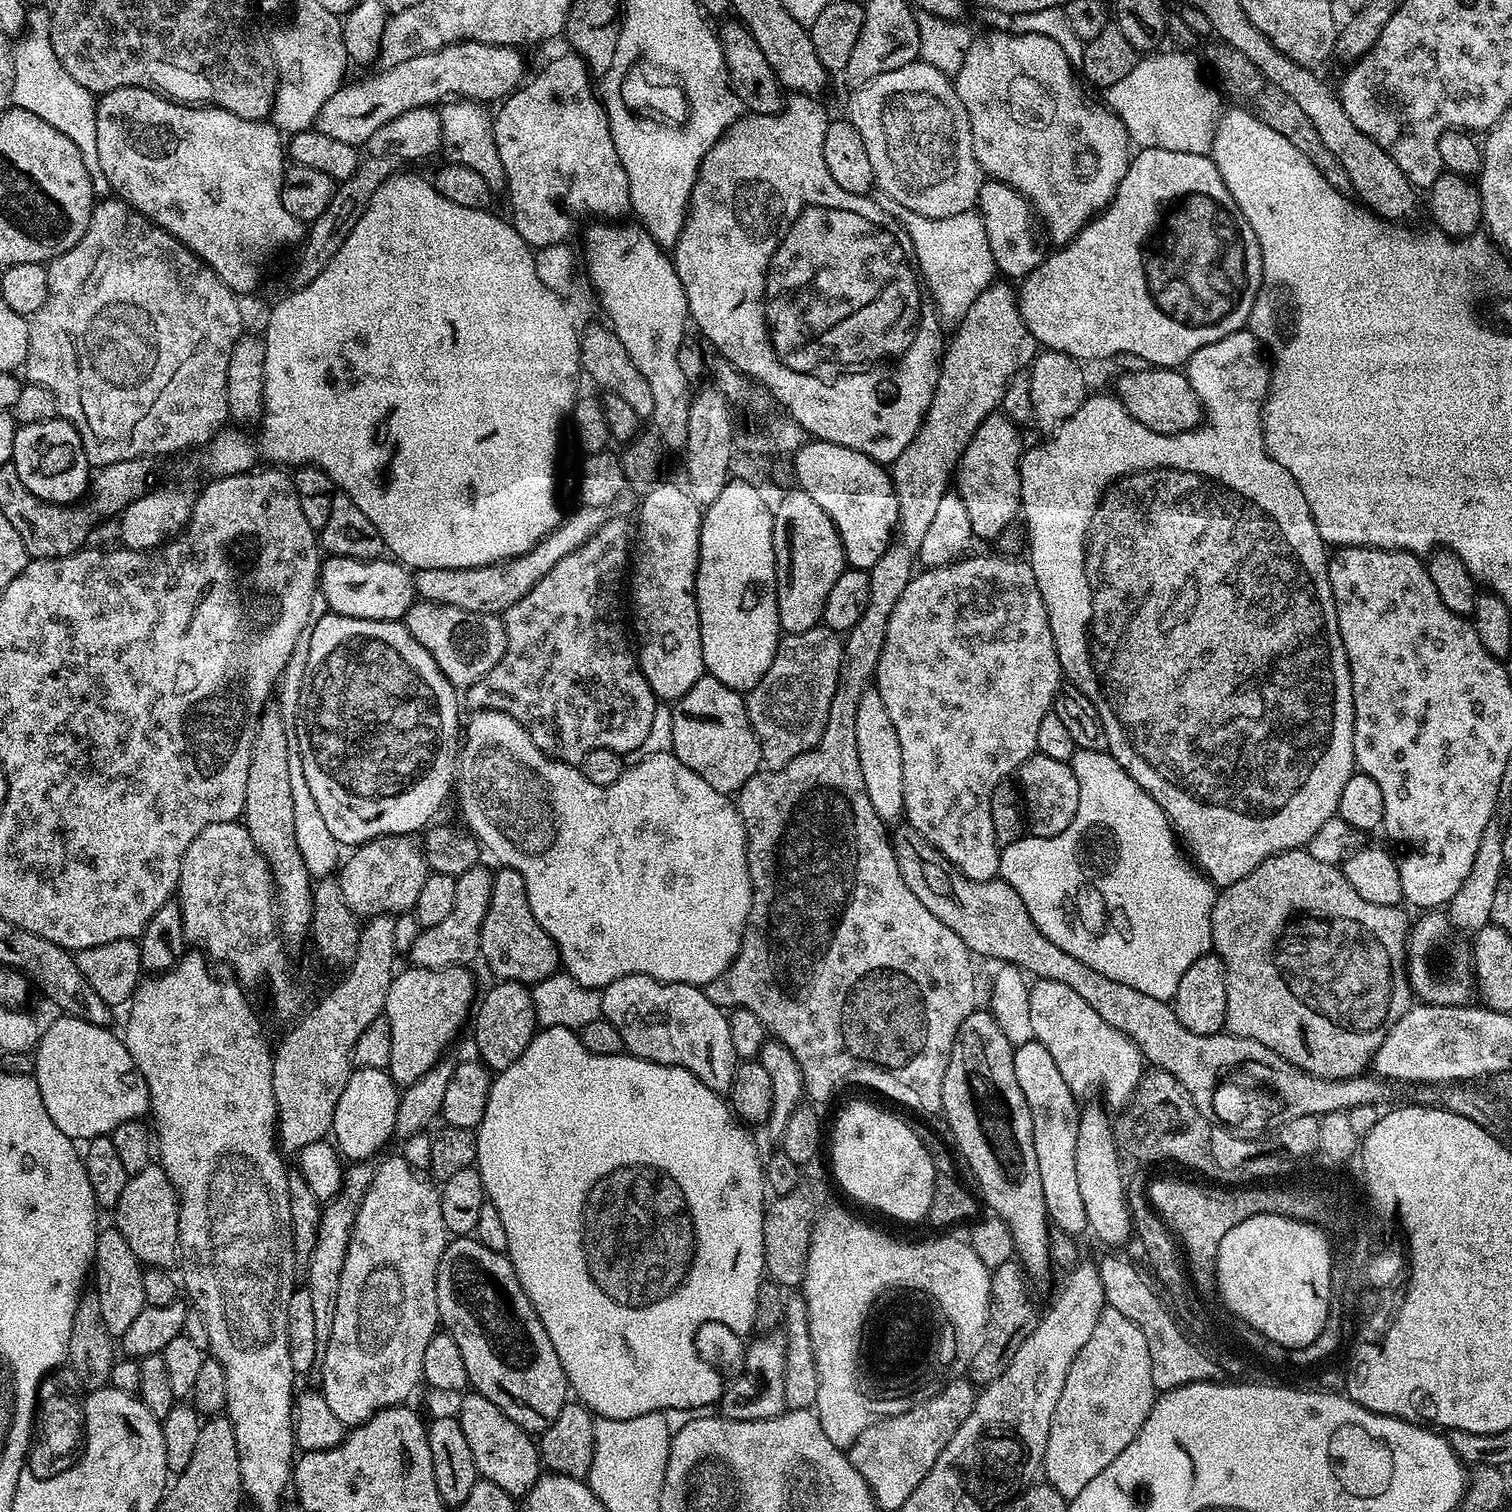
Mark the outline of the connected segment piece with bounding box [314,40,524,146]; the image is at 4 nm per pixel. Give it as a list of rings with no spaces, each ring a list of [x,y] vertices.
[[[462,40],[459,44],[451,44],[439,48],[437,52],[427,52],[418,58],[406,58],[406,62],[398,62],[398,66],[377,71],[377,76],[364,80],[361,84],[345,83],[318,110],[315,131],[330,134],[337,142],[350,142],[357,146],[367,145],[370,134],[376,133],[386,122],[394,122],[398,114],[406,114],[406,110],[439,106],[453,98],[489,102],[503,101],[521,87],[520,75],[524,72],[524,60],[520,57],[521,49],[506,44],[483,44],[477,40]]]

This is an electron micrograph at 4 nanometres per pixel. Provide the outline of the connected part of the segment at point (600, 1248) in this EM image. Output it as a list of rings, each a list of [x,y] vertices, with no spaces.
[[[562,1026],[540,1028],[536,1035],[532,1037],[530,1046],[526,1046],[526,1050],[522,1050],[522,1058],[518,1058],[518,1062],[514,1062],[514,1066],[506,1066],[506,1070],[493,1079],[484,1117],[480,1127],[475,1129],[476,1162],[474,1167],[482,1178],[487,1203],[493,1204],[498,1210],[498,1214],[502,1214],[502,1223],[506,1225],[506,1238],[508,1239],[506,1255],[512,1261],[514,1274],[518,1278],[522,1290],[526,1290],[542,1326],[546,1326],[546,1334],[550,1334],[550,1342],[554,1342],[554,1351],[558,1353],[558,1362],[562,1362],[562,1370],[568,1379],[568,1387],[574,1393],[575,1399],[597,1417],[638,1418],[642,1414],[650,1414],[651,1412],[667,1413],[668,1408],[700,1408],[696,1410],[704,1410],[707,1409],[704,1408],[707,1404],[715,1405],[719,1401],[726,1387],[726,1380],[722,1378],[724,1376],[721,1369],[713,1364],[708,1364],[699,1356],[699,1352],[695,1348],[696,1331],[703,1323],[718,1322],[723,1326],[728,1326],[740,1337],[747,1337],[755,1329],[755,1310],[758,1309],[759,1290],[766,1283],[764,1270],[765,1161],[762,1156],[760,1158],[760,1152],[756,1149],[756,1144],[747,1131],[751,1132],[741,1121],[734,1118],[734,1113],[726,1103],[725,1097],[719,1092],[710,1090],[710,1086],[706,1086],[698,1078],[694,1078],[694,1074],[690,1074],[690,1070],[679,1068],[673,1064],[655,1064],[631,1054],[618,1056],[590,1054],[590,1050],[586,1050],[586,1046],[582,1046],[579,1035],[573,1029],[563,1028]]]

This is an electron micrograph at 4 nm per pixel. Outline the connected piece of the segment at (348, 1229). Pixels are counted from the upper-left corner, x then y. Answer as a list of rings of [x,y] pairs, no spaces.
[[[352,1162],[344,1169],[344,1185],[339,1196],[327,1201],[323,1205],[318,1226],[318,1242],[314,1242],[314,1250],[310,1262],[306,1266],[308,1280],[306,1287],[310,1290],[312,1309],[314,1309],[314,1326],[318,1346],[323,1349],[330,1342],[330,1330],[334,1326],[334,1310],[336,1309],[336,1295],[338,1282],[342,1282],[342,1266],[346,1266],[346,1250],[352,1237],[352,1227],[360,1200],[372,1181],[374,1168],[368,1162]]]

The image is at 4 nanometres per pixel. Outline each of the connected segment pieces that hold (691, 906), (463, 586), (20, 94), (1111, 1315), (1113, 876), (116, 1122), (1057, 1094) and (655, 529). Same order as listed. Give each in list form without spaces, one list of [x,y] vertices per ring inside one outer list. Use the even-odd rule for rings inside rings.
[[[476,710],[471,713],[472,717],[467,717],[466,723],[462,728],[462,743],[458,748],[458,759],[456,761],[456,774],[454,780],[454,800],[460,803],[460,812],[464,815],[464,820],[469,824],[471,835],[475,836],[477,841],[482,845],[483,851],[488,852],[497,860],[497,865],[509,868],[510,870],[518,870],[518,874],[522,874],[522,882],[526,890],[526,898],[530,910],[534,914],[534,918],[538,922],[538,926],[542,926],[542,930],[546,930],[546,934],[550,934],[550,938],[556,943],[556,949],[560,955],[560,963],[563,971],[573,976],[582,986],[594,988],[597,990],[604,989],[610,982],[614,982],[623,976],[630,974],[642,974],[649,976],[655,980],[660,980],[663,984],[695,984],[703,986],[711,982],[714,978],[718,978],[732,964],[732,959],[738,954],[738,950],[742,946],[742,938],[744,937],[744,927],[748,921],[750,914],[750,906],[752,905],[752,879],[750,878],[750,870],[748,869],[748,835],[744,829],[744,820],[736,812],[736,805],[725,793],[714,790],[714,786],[710,786],[710,782],[698,778],[698,774],[694,774],[694,770],[690,770],[690,766],[683,764],[677,756],[673,756],[671,751],[659,752],[650,758],[646,758],[642,762],[625,767],[622,778],[618,778],[618,782],[614,782],[610,786],[603,788],[602,786],[594,786],[594,782],[590,782],[583,774],[580,773],[579,767],[566,764],[562,760],[553,760],[552,757],[546,755],[538,746],[534,746],[532,736],[528,733],[527,728],[523,728],[513,716],[509,716],[506,712],[490,712],[487,710]]]
[[[577,507],[577,512],[572,512],[563,517],[556,529],[549,536],[544,537],[526,554],[515,556],[512,560],[501,560],[498,564],[487,564],[481,568],[418,568],[415,569],[412,585],[416,587],[416,595],[419,599],[429,600],[435,604],[442,606],[458,606],[458,610],[470,610],[471,612],[491,612],[493,614],[503,613],[505,608],[509,608],[514,601],[520,600],[531,590],[539,580],[546,578],[546,574],[550,570],[554,570],[554,566],[558,566],[558,562],[562,562],[562,558],[566,554],[570,554],[574,550],[578,550],[578,546],[583,540],[591,538],[592,533],[604,523],[606,512],[603,508],[586,508]]]
[[[32,5],[25,11],[25,30],[13,47],[14,80],[12,104],[20,109],[29,110],[38,115],[48,125],[54,126],[68,138],[82,154],[86,170],[91,176],[93,195],[97,199],[107,199],[111,193],[106,178],[100,175],[97,146],[97,112],[95,95],[84,86],[74,81],[67,74],[65,67],[59,62],[50,43],[50,22],[52,21],[49,7]]]
[[[1105,1307],[1104,1313],[1098,1318],[1098,1326],[1094,1326],[1094,1334],[1090,1334],[1090,1342],[1078,1350],[1070,1366],[1070,1374],[1066,1374],[1066,1386],[1062,1386],[1062,1398],[1058,1398],[1050,1438],[1046,1442],[1043,1479],[1051,1488],[1058,1490],[1065,1501],[1082,1494],[1083,1488],[1093,1478],[1098,1478],[1098,1474],[1102,1474],[1102,1470],[1106,1470],[1106,1466],[1110,1466],[1110,1462],[1114,1462],[1114,1458],[1118,1458],[1118,1454],[1122,1454],[1130,1442],[1134,1442],[1157,1399],[1154,1378],[1150,1374],[1150,1350],[1146,1350],[1142,1330],[1138,1330],[1138,1326],[1130,1322],[1126,1314],[1118,1314],[1118,1310]]]
[[[1081,748],[1072,755],[1070,763],[1074,770],[1074,778],[1078,778],[1078,814],[1074,814],[1074,822],[1070,822],[1070,826],[1066,826],[1066,830],[1062,830],[1062,834],[1057,836],[1028,834],[1018,842],[1003,845],[1000,853],[999,879],[1005,880],[1018,892],[1018,898],[1022,898],[1026,910],[1030,912],[1030,918],[1034,920],[1034,926],[1038,926],[1045,938],[1054,946],[1058,946],[1058,950],[1066,950],[1070,958],[1090,966],[1090,970],[1098,970],[1098,974],[1106,974],[1106,978],[1114,978],[1114,982],[1122,982],[1134,990],[1142,990],[1142,994],[1150,994],[1150,998],[1171,1001],[1173,994],[1178,990],[1178,982],[1182,982],[1182,974],[1186,974],[1186,970],[1190,970],[1190,966],[1194,966],[1198,958],[1213,951],[1210,914],[1214,910],[1217,889],[1199,868],[1180,857],[1178,837],[1172,831],[1168,815],[1164,813],[1162,806],[1158,806],[1158,802],[1154,802],[1150,794],[1146,794],[1146,790],[1142,790],[1142,786],[1138,786],[1138,782],[1134,782],[1134,778],[1130,778],[1130,774],[1126,774],[1126,770],[1122,770],[1122,766],[1118,766],[1111,752],[1095,752]]]
[[[67,1014],[57,1017],[49,1028],[45,1027],[41,1031],[34,1049],[34,1075],[42,1094],[42,1106],[46,1106],[46,1114],[50,1114],[50,1122],[54,1122],[54,1126],[58,1126],[58,1130],[62,1130],[62,1134],[66,1134],[74,1142],[87,1142],[95,1136],[107,1136],[118,1126],[131,1120],[143,1121],[152,1106],[150,1094],[123,1039],[117,1033],[115,1036],[111,1027],[103,1028]]]
[[[1037,1040],[1014,1048],[1014,1078],[1022,1086],[1022,1098],[1030,1110],[1034,1134],[1034,1154],[1038,1157],[1038,1174],[1042,1174],[1042,1198],[1046,1198],[1048,1219],[1057,1228],[1079,1234],[1088,1228],[1086,1206],[1078,1186],[1078,1122],[1081,1105],[1066,1086],[1054,1057]]]
[[[656,486],[651,489],[652,492],[640,504],[640,525],[634,528],[634,551],[630,556],[630,584],[632,580],[632,612],[636,615],[636,636],[640,639],[640,648],[638,647],[638,659],[640,661],[640,669],[646,678],[646,682],[650,682],[650,690],[661,701],[675,702],[682,698],[682,694],[686,694],[686,690],[690,690],[690,686],[694,686],[694,682],[698,682],[700,676],[705,675],[704,659],[702,658],[702,630],[700,629],[700,615],[698,614],[698,602],[696,601],[696,571],[698,570],[698,558],[700,557],[700,518],[702,515],[701,505],[694,502],[694,498],[690,498],[687,487],[680,488],[660,488]]]

